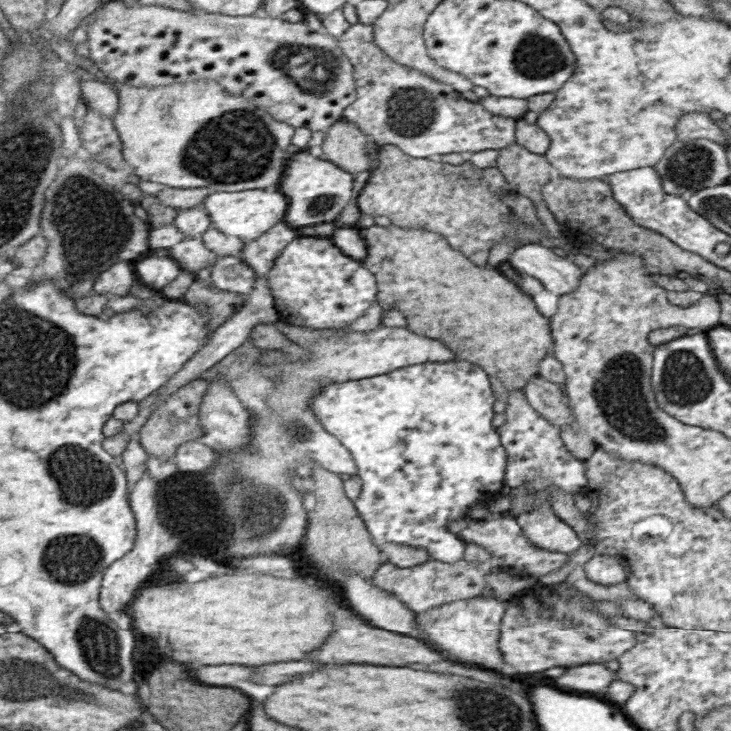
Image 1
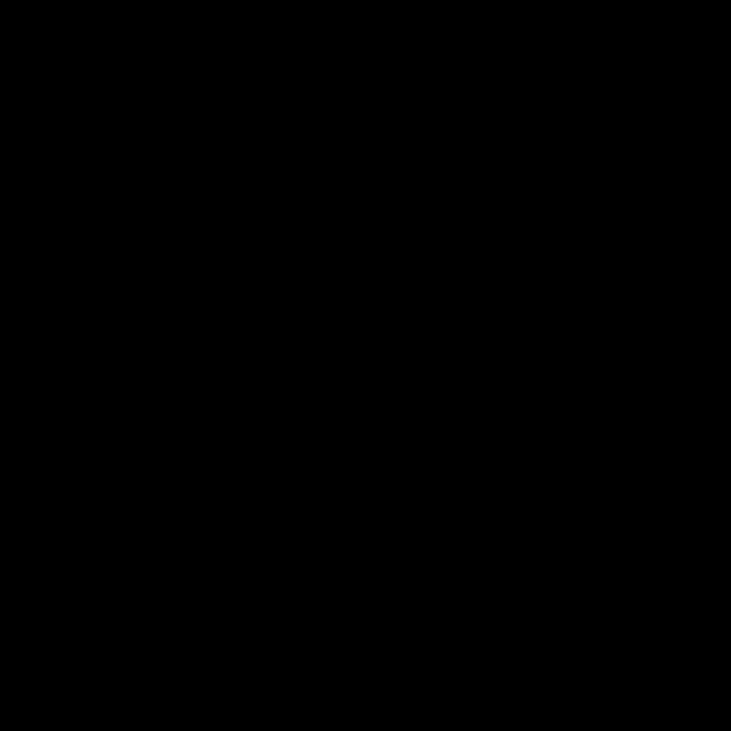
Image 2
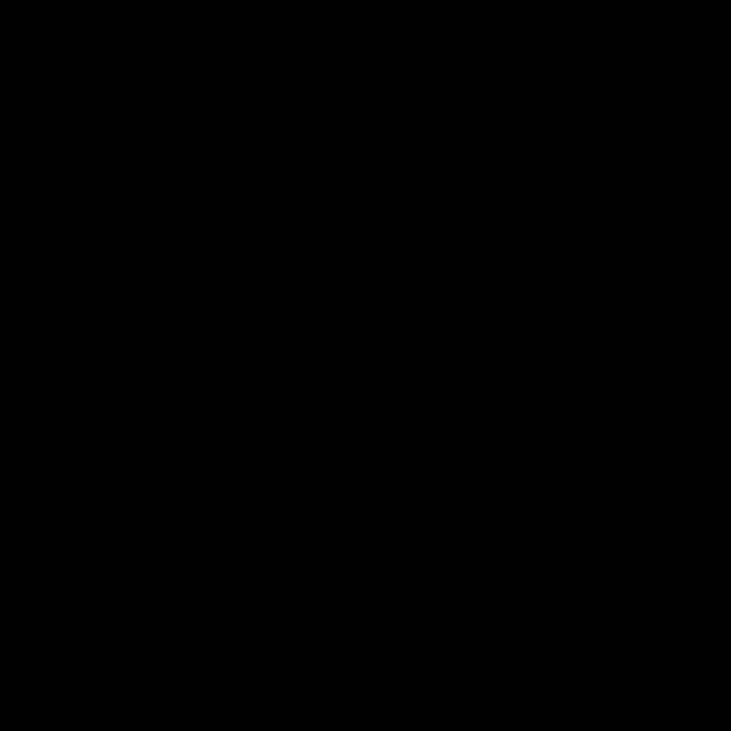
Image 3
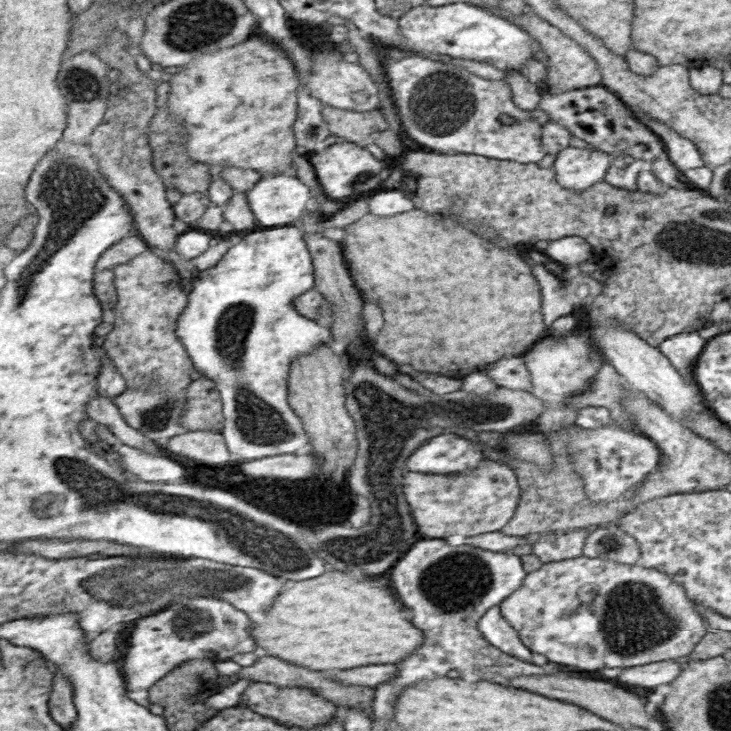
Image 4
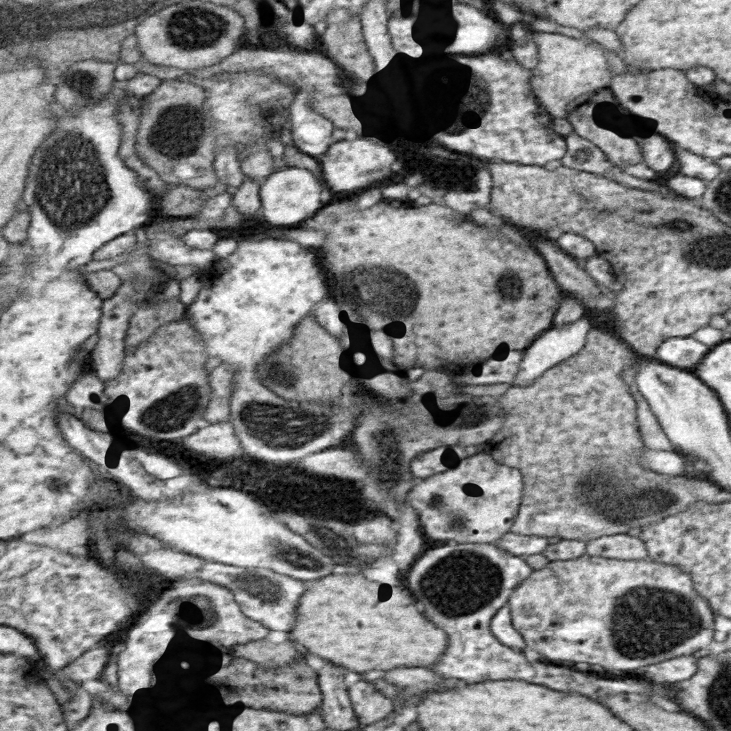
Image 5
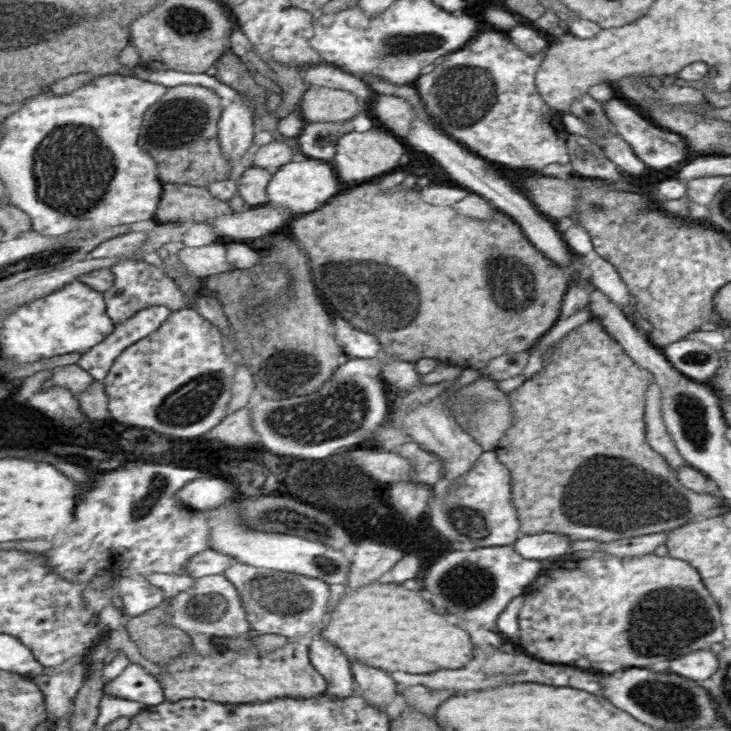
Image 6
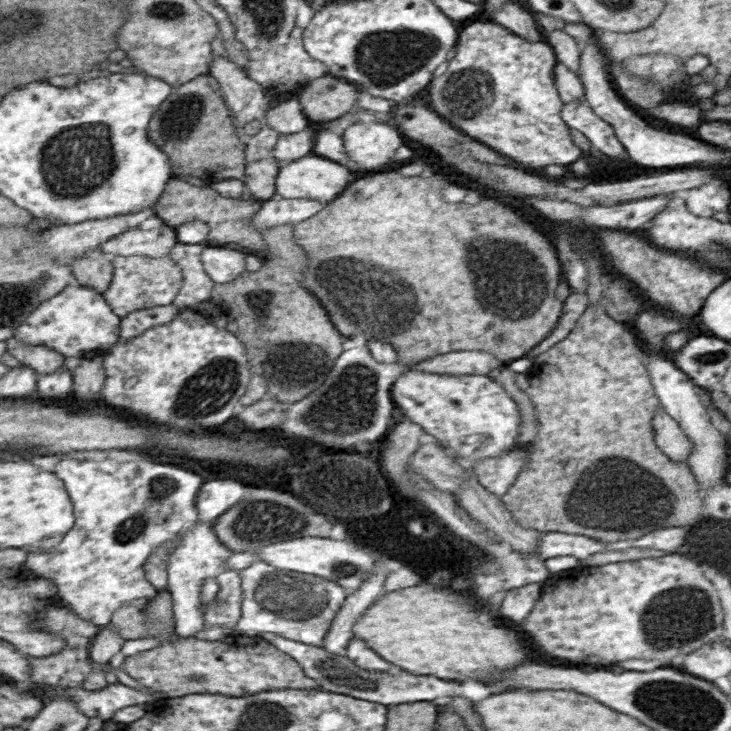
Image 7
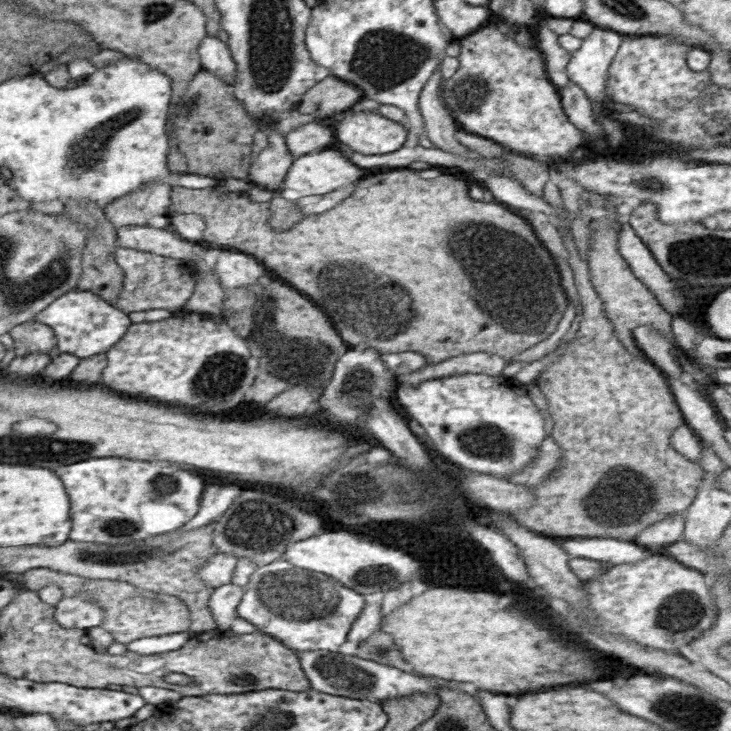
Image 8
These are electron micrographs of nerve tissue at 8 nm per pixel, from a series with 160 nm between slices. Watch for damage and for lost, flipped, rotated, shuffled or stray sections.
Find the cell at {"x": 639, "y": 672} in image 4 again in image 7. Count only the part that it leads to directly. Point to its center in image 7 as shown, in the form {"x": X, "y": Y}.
{"x": 713, "y": 661}

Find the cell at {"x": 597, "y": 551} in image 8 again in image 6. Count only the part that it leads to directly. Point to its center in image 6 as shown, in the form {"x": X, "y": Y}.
{"x": 544, "y": 545}

